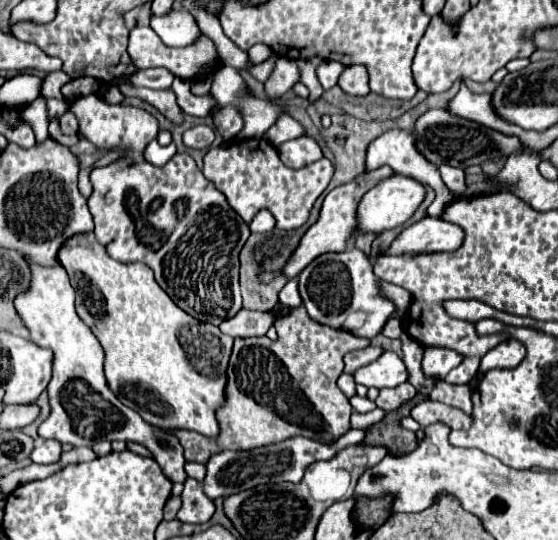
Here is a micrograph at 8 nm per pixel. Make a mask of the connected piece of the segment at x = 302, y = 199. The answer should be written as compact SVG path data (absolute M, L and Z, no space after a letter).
M264 138L238 140L224 148L210 148L204 156L204 176L224 192L228 204L246 224L250 224L260 210L268 210L276 218L276 226L284 230L298 228L308 220L314 200L326 190L332 174L334 168L328 158L300 170L284 166L278 158L278 150Z

